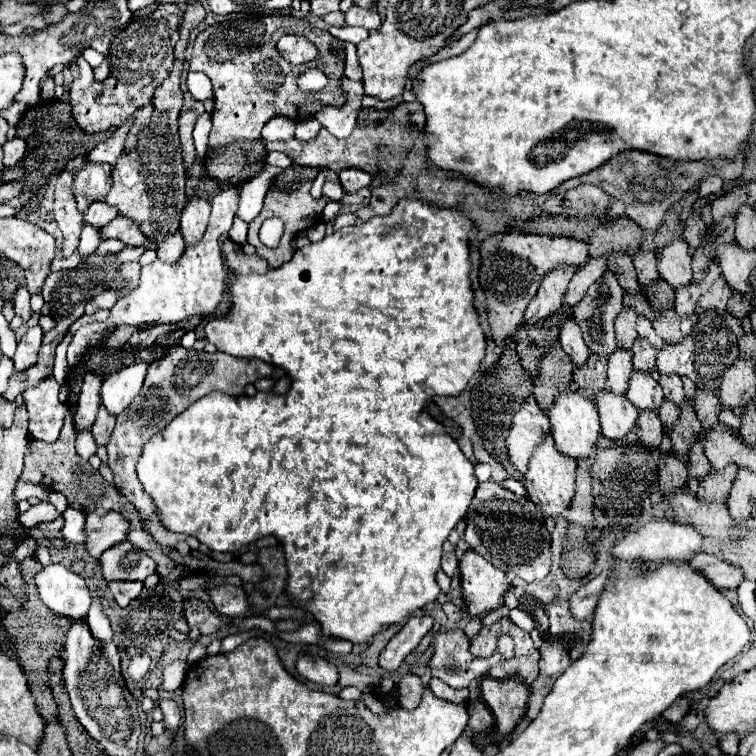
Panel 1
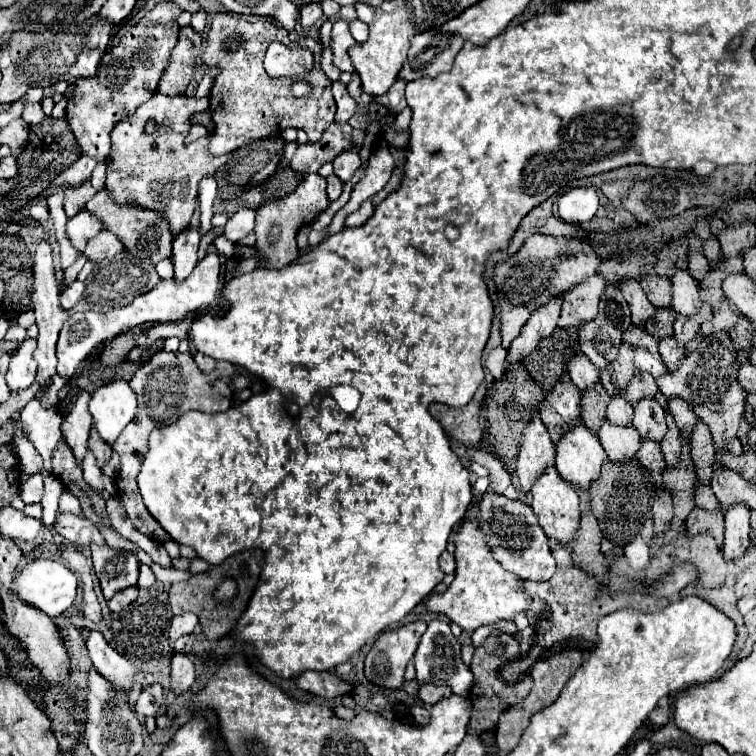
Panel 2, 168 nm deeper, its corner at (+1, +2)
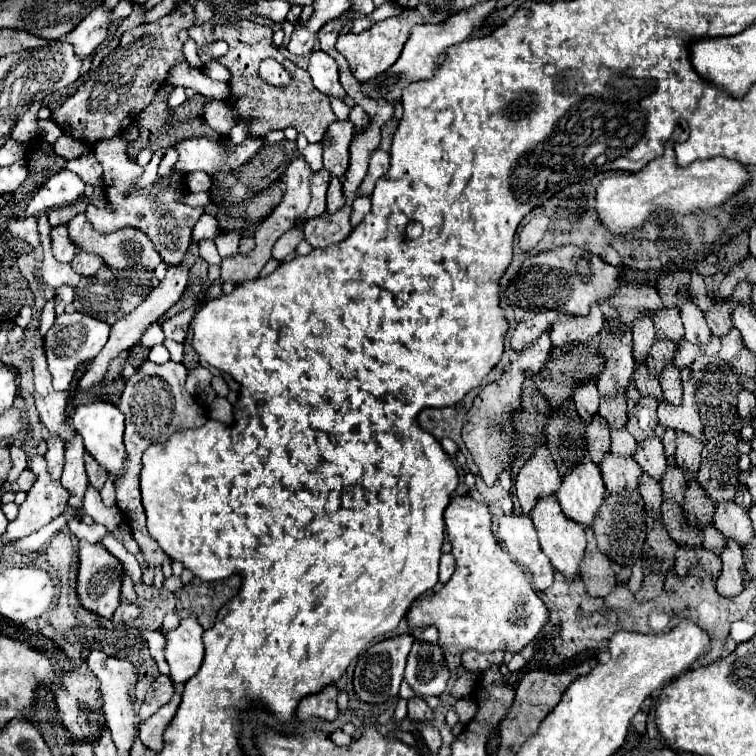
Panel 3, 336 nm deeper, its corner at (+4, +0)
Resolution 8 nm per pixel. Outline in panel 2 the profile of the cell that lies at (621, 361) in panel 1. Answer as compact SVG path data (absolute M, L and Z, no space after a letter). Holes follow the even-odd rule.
M625 390L619 394L613 394L607 406L607 418L613 420L615 424L631 424L633 420L633 406L625 398Z

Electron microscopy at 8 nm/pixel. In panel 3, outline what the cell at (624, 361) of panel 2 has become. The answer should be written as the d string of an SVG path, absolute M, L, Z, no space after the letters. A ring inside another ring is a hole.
M614 396L614 398L606 398L600 402L600 412L602 418L606 418L606 422L610 424L610 428L624 428L626 426L626 396Z

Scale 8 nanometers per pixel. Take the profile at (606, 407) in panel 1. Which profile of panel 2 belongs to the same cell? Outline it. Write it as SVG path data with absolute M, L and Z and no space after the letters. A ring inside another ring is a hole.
M605 418L603 426L597 430L597 436L599 436L601 446L607 452L609 460L633 458L639 450L639 442L641 442L641 436L637 434L637 430L633 430L633 426L615 424L609 418Z

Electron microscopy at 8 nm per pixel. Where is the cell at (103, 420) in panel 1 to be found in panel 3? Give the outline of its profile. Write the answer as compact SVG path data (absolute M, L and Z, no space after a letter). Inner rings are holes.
M84 454L84 464L86 464L86 474L88 474L88 482L90 486L94 486L96 490L102 490L104 482L108 480L106 472L90 458L90 454Z

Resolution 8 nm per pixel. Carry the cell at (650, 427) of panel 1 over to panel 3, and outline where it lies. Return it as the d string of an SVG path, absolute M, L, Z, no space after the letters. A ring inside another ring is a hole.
M642 476L640 478L640 496L644 502L644 508L650 514L656 514L660 518L660 506L662 506L662 490L660 490L660 482L652 480L650 476Z

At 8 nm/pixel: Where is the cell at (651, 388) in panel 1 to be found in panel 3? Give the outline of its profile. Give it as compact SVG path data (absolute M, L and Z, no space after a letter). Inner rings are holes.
M652 436L646 442L638 444L638 450L634 454L634 460L642 468L642 472L654 480L662 480L662 474L666 474L666 456L662 442Z

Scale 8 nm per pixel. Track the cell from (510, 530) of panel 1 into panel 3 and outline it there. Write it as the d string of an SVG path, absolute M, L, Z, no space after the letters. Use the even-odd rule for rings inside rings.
M524 514L502 516L498 520L496 534L500 540L504 540L508 554L532 572L532 578L534 578L532 582L536 590L540 592L548 590L554 580L554 568L550 560L546 560L546 554L538 544L536 528L530 516L524 516Z

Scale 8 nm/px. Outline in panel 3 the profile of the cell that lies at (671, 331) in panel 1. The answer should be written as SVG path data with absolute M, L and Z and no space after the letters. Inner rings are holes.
M668 364L666 370L662 370L660 384L664 390L664 398L670 404L680 404L682 402L682 380L680 380L680 370L674 364Z

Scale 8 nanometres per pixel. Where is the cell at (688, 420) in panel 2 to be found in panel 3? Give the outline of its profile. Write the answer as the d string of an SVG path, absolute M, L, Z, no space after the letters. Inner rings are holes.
M678 432L676 434L676 466L682 468L684 472L698 472L698 466L700 466L700 452L704 448L704 444L684 432Z

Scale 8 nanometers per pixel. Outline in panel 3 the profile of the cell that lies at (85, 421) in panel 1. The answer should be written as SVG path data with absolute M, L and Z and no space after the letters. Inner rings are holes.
M74 434L70 444L66 444L66 464L64 464L64 472L62 472L60 482L70 492L68 506L72 506L76 510L82 508L84 494L86 494L86 488L88 488L88 478L86 478L82 456L84 456L82 438Z

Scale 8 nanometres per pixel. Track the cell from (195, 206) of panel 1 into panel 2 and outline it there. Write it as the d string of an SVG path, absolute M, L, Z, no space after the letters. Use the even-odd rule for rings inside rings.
M185 228L173 240L173 266L175 266L175 280L187 278L195 264L197 264L197 248L199 248L199 228Z

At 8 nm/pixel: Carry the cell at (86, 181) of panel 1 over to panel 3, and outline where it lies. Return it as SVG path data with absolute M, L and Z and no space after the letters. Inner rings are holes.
M70 204L66 208L56 208L56 210L50 210L48 212L48 222L50 226L60 226L60 224L68 224L72 216L76 216L80 212L78 204Z

